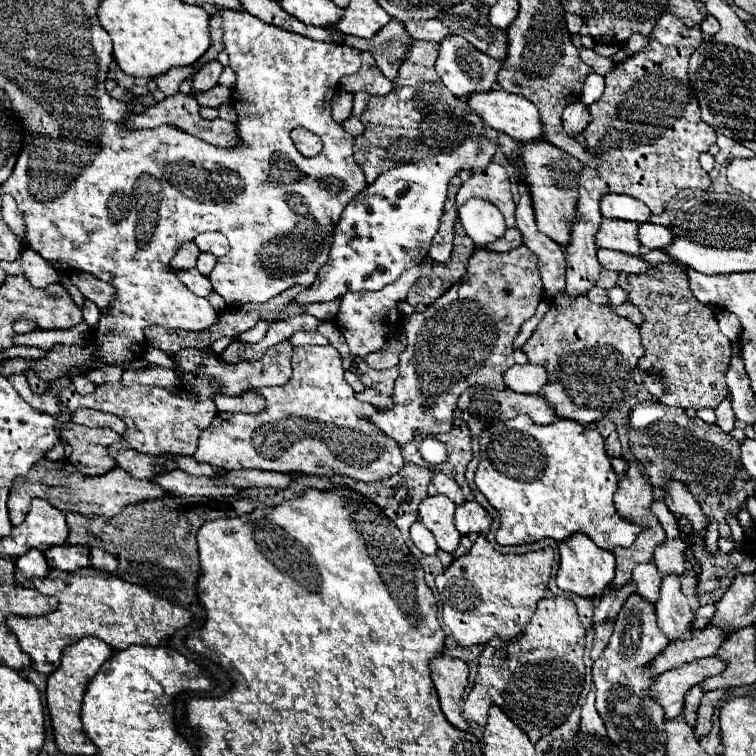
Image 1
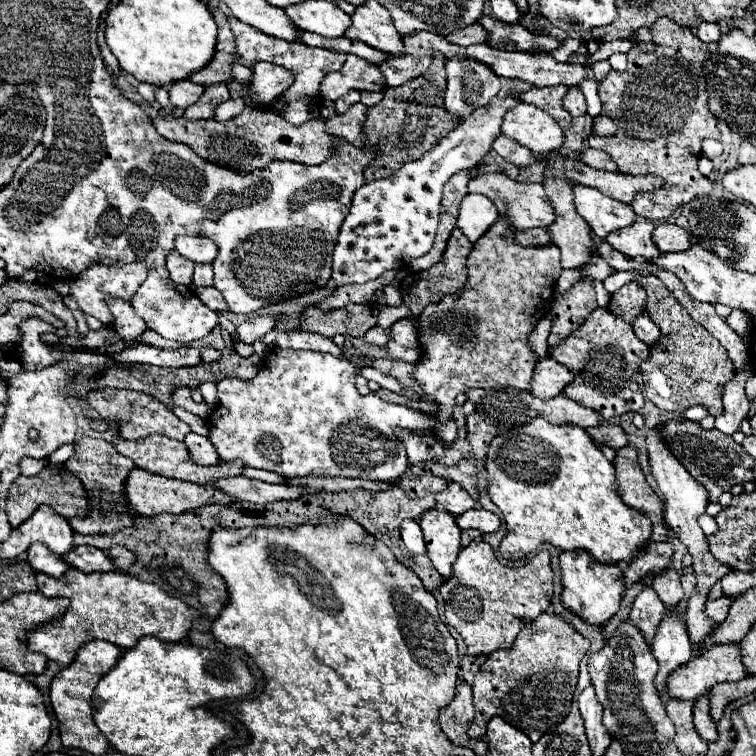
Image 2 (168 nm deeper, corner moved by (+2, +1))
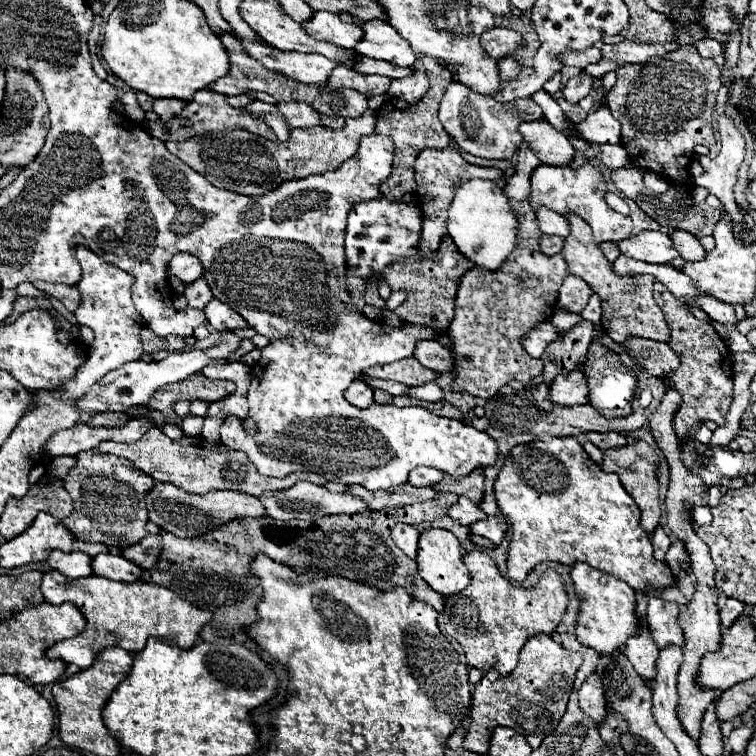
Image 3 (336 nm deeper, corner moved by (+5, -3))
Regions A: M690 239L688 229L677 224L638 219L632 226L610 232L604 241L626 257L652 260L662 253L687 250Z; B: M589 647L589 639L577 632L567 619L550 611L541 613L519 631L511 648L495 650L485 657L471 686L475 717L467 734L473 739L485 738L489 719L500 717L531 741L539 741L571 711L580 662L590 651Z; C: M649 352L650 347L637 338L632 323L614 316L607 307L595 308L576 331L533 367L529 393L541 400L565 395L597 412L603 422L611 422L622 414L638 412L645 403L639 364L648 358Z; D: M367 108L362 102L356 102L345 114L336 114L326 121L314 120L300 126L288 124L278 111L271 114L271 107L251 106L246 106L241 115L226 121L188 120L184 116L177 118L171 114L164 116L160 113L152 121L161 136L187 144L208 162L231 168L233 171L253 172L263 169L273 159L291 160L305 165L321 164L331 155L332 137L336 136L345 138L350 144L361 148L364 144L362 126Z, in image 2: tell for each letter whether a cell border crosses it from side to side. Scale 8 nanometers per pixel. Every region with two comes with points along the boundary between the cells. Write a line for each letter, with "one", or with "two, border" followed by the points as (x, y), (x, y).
A: two, border (656, 223), (652, 229), (651, 239), (661, 253)
B: one
C: two, border (548, 357), (562, 363), (572, 374), (572, 380), (562, 388), (561, 394)
D: one

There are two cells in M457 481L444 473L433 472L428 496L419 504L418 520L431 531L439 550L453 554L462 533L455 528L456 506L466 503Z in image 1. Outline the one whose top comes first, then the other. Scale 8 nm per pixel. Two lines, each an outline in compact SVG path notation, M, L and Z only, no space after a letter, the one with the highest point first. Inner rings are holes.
M433 472L433 478L428 488L428 496L445 496L456 506L466 503L463 491L457 481L444 473Z
M427 496L418 507L418 520L431 531L439 550L449 554L455 552L462 537L454 525L455 513L455 503L445 496Z

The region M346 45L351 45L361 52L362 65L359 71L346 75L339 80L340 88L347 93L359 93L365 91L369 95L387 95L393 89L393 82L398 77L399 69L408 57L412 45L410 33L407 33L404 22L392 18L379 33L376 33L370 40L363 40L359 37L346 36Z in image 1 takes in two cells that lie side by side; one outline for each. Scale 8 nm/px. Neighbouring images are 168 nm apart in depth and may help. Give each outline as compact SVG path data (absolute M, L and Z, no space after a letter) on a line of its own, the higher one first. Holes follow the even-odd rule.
M392 18L372 39L346 36L344 44L355 47L359 52L371 53L376 68L380 69L387 80L395 82L404 59L408 57L412 38L404 22Z
M361 52L362 65L359 71L346 75L339 80L340 88L347 93L359 93L365 91L369 95L387 95L393 89L393 82L387 80L380 69L376 68L372 55L369 52Z

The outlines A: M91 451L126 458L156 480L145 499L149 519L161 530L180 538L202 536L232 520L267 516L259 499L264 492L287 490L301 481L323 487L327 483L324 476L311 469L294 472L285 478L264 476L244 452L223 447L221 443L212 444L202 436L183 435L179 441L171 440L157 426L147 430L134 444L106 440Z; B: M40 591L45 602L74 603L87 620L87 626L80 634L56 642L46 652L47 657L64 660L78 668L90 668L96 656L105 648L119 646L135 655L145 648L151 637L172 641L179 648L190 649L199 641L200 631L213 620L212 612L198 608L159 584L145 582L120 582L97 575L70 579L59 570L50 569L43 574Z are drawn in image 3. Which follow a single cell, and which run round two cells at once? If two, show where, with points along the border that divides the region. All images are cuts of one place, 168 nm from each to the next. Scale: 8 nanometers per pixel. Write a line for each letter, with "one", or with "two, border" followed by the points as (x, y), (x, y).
A: two, border (156, 481), (167, 481), (198, 494), (211, 490), (233, 490), (258, 497)
B: one

